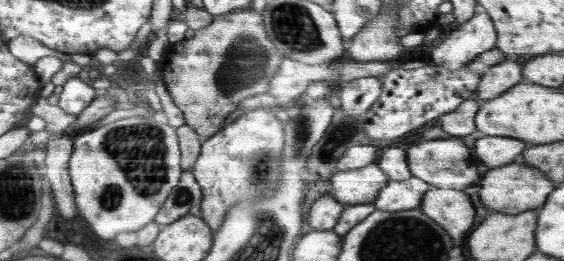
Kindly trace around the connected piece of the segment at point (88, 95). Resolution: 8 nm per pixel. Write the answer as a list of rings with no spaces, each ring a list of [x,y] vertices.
[[[75,76],[68,79],[57,93],[60,97],[58,107],[68,115],[77,117],[96,98],[98,92]]]

